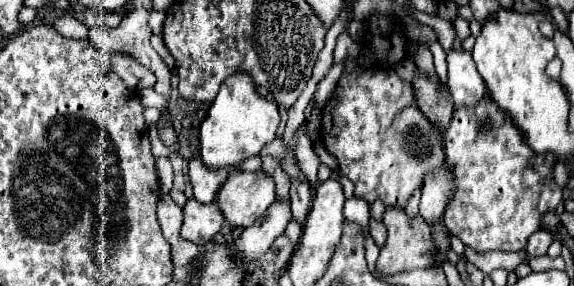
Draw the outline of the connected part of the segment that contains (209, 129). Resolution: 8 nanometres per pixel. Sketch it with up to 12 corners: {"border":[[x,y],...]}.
{"border":[[245,73],[201,125],[207,169],[235,167],[275,139],[279,107]]}

